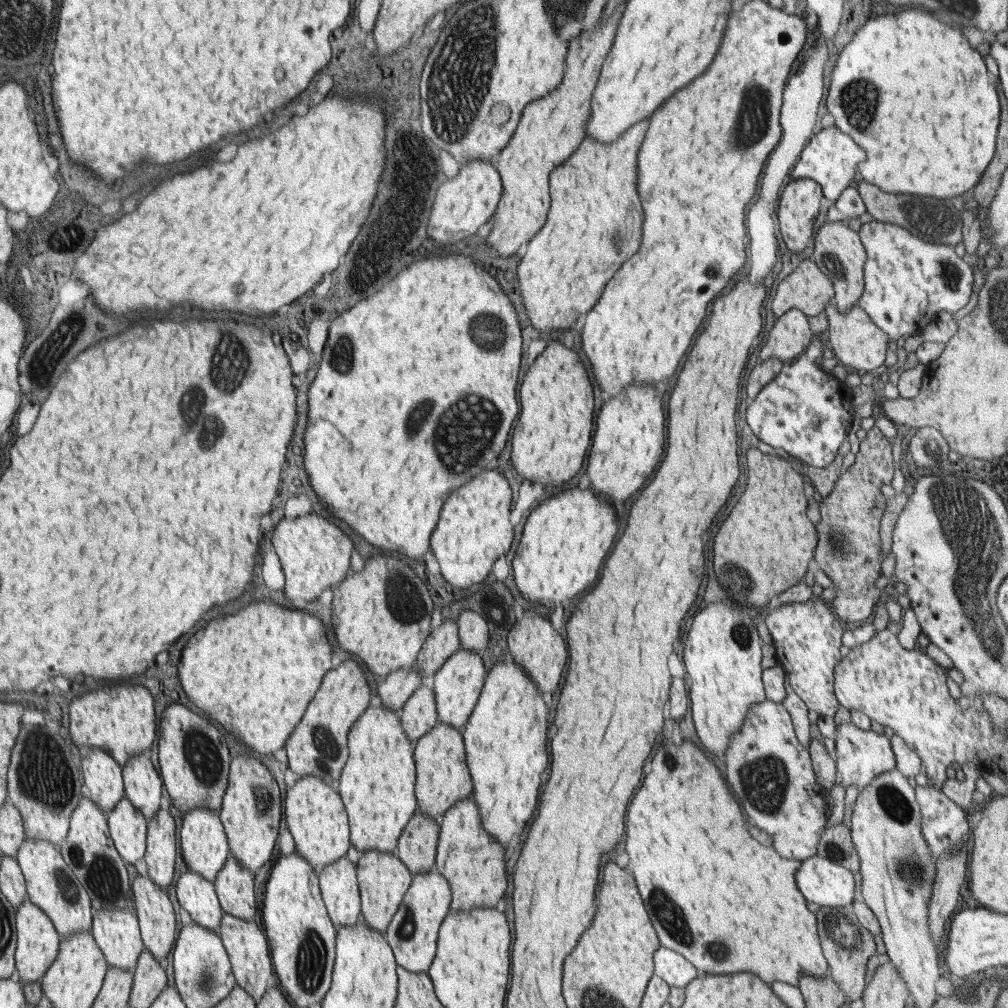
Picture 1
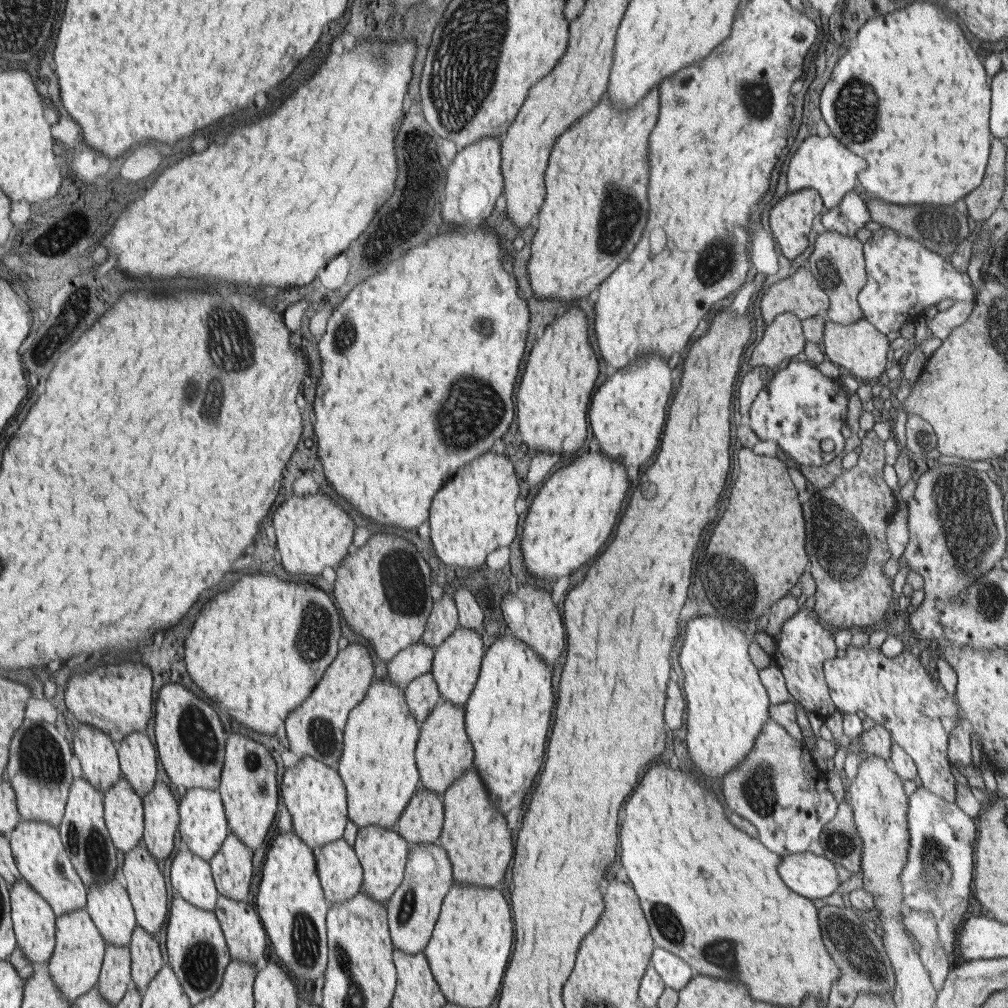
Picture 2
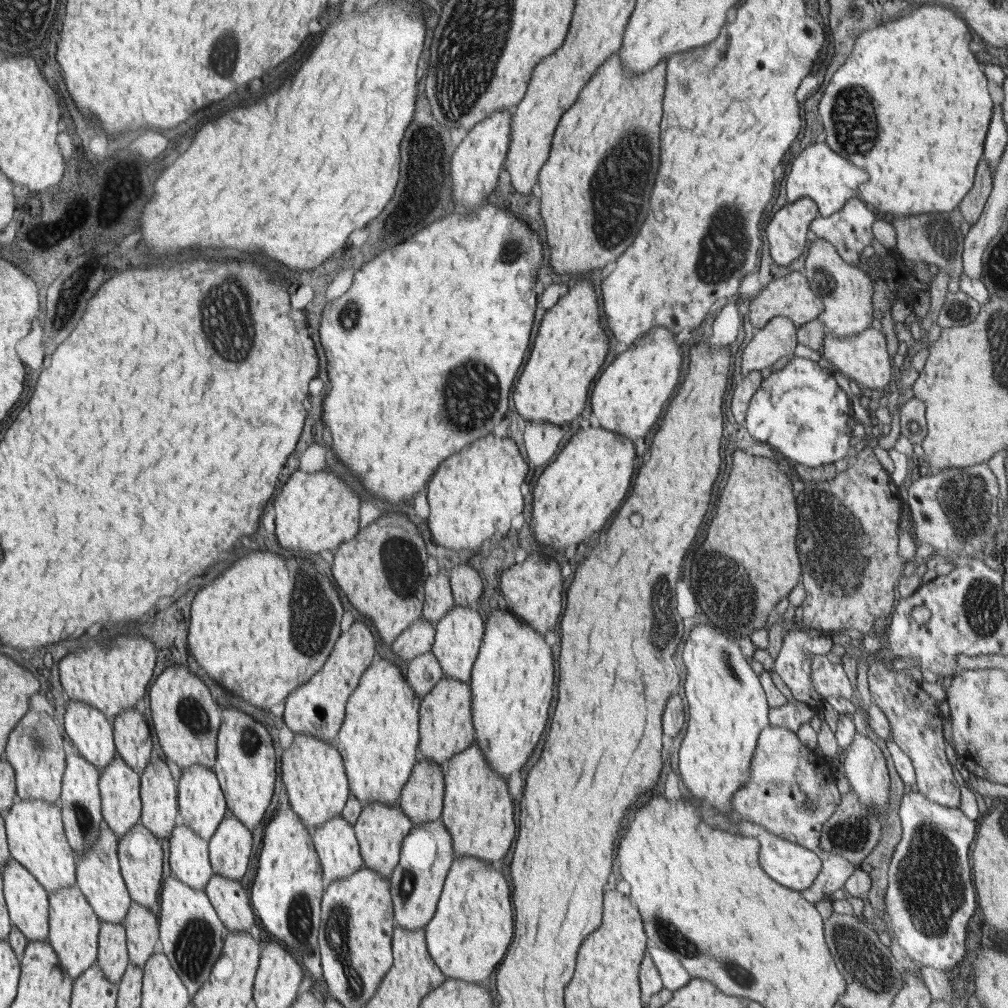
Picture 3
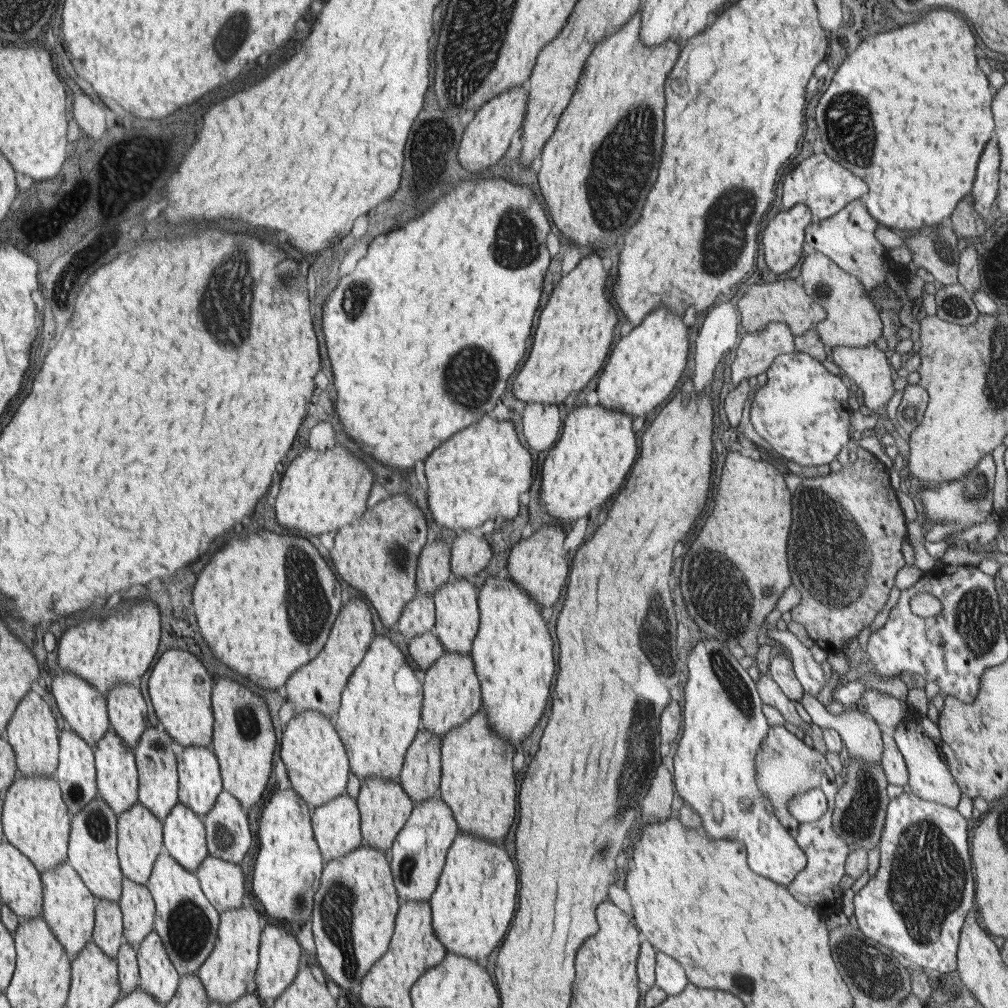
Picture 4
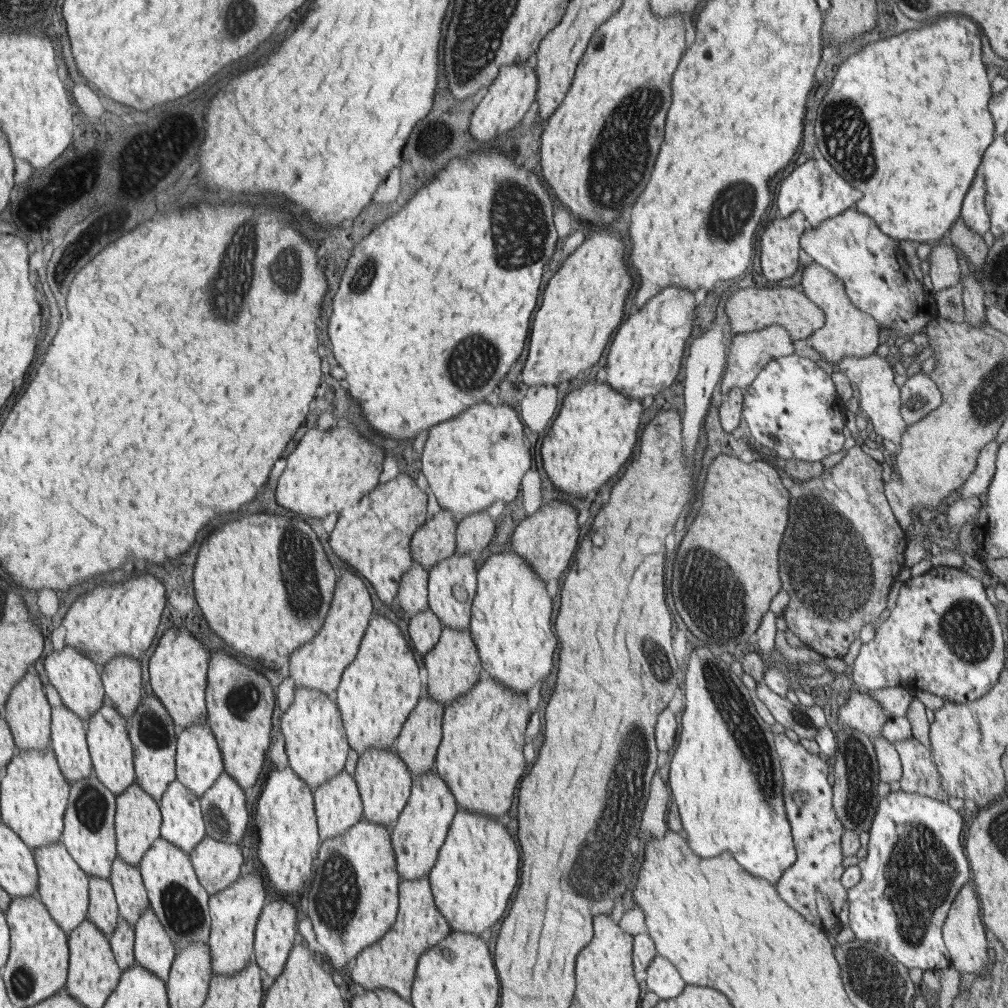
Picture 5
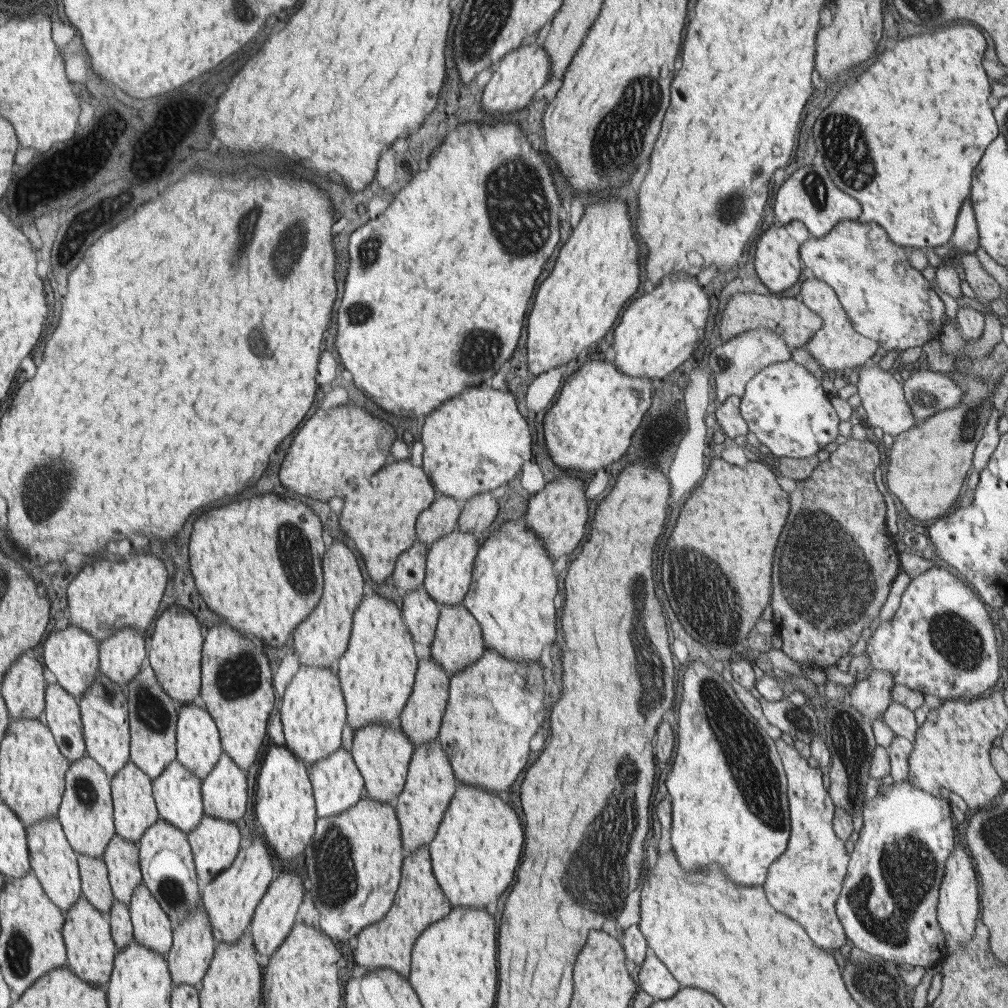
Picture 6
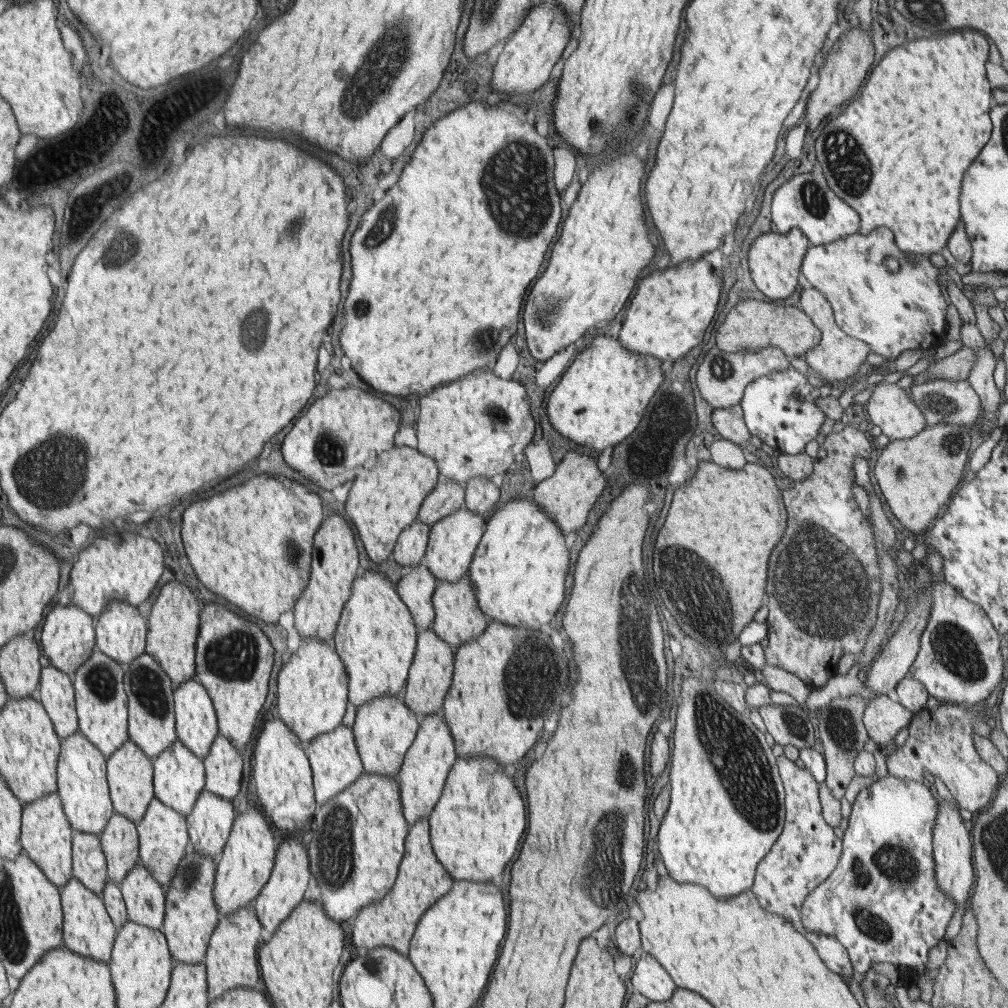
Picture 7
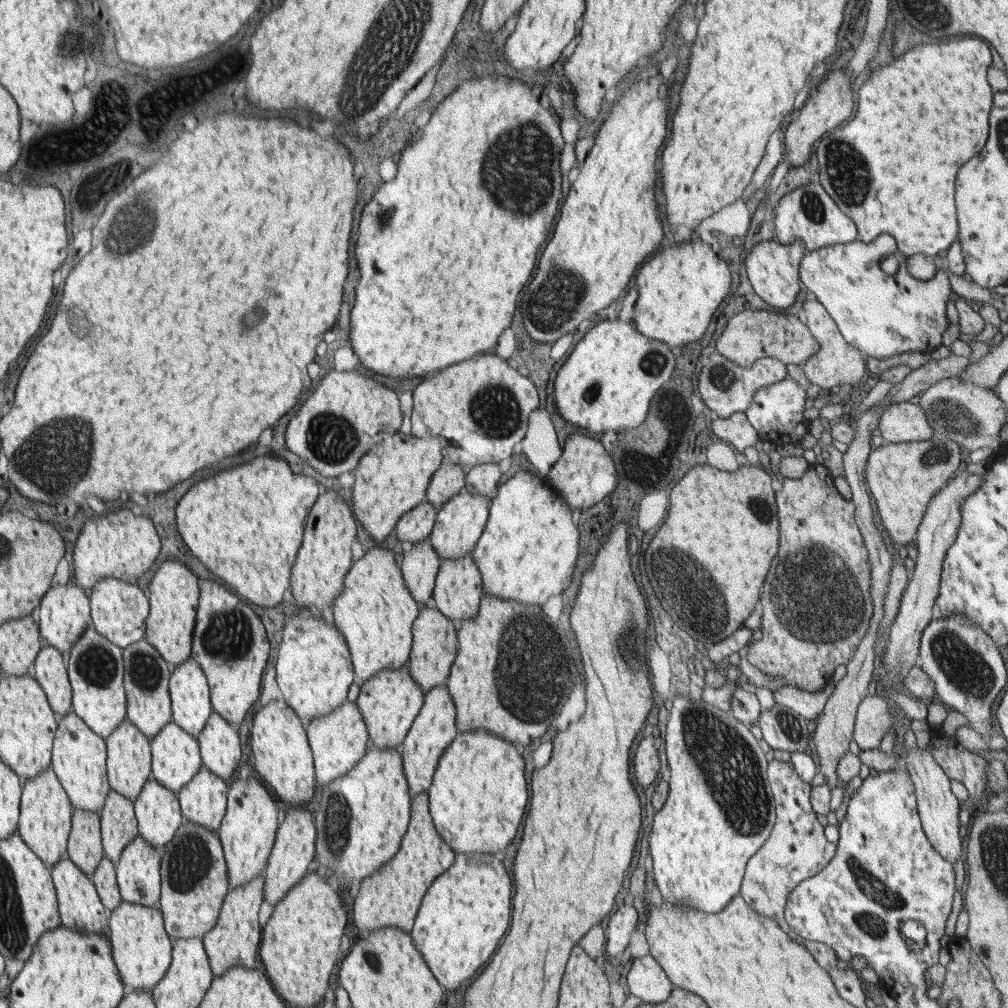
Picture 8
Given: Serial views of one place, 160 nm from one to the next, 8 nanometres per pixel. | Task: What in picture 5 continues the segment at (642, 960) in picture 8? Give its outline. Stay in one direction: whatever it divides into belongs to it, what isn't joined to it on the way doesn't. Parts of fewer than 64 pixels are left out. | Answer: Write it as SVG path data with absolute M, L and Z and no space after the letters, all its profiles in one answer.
M658 954L647 968L646 974L648 990L658 995L661 1000L676 998L686 986L685 980L674 964Z

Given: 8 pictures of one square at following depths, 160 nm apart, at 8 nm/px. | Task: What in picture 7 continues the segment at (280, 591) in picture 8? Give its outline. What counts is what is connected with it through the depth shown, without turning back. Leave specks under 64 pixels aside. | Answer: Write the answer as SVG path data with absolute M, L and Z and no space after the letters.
M262 474L242 486L194 502L182 518L182 540L196 576L200 576L200 582L210 592L224 598L234 608L240 608L247 616L270 624L295 608L311 580L314 535L321 528L322 518L324 506L316 493L286 477Z

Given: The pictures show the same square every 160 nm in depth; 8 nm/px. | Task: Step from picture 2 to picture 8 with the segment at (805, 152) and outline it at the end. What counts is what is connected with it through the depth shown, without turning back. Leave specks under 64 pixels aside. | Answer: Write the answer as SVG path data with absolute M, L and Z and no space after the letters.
M804 184L786 193L780 198L778 205L772 208L772 212L775 212L774 239L782 244L790 244L794 239L800 239L804 241L807 251L813 251L825 246L858 240L854 220L848 218L844 211L832 202L832 198L820 184Z

